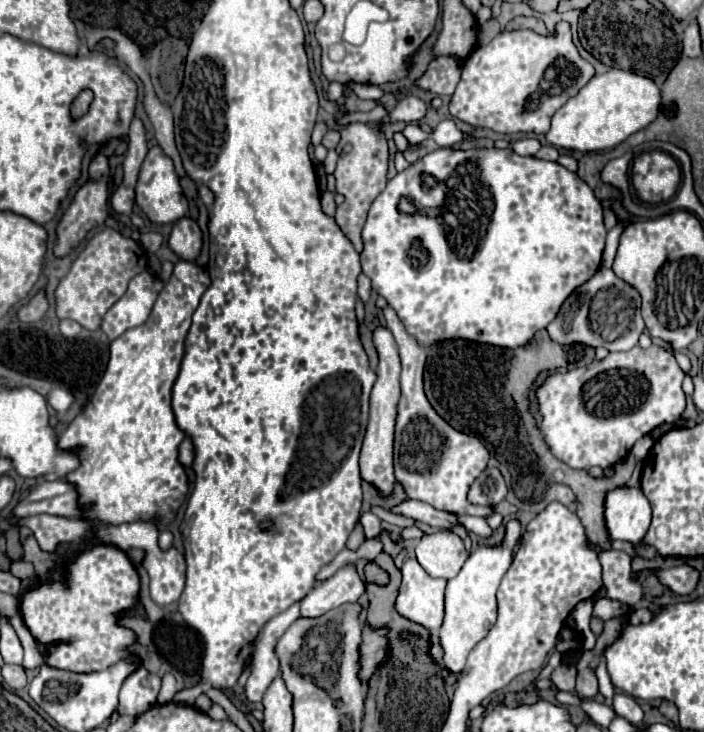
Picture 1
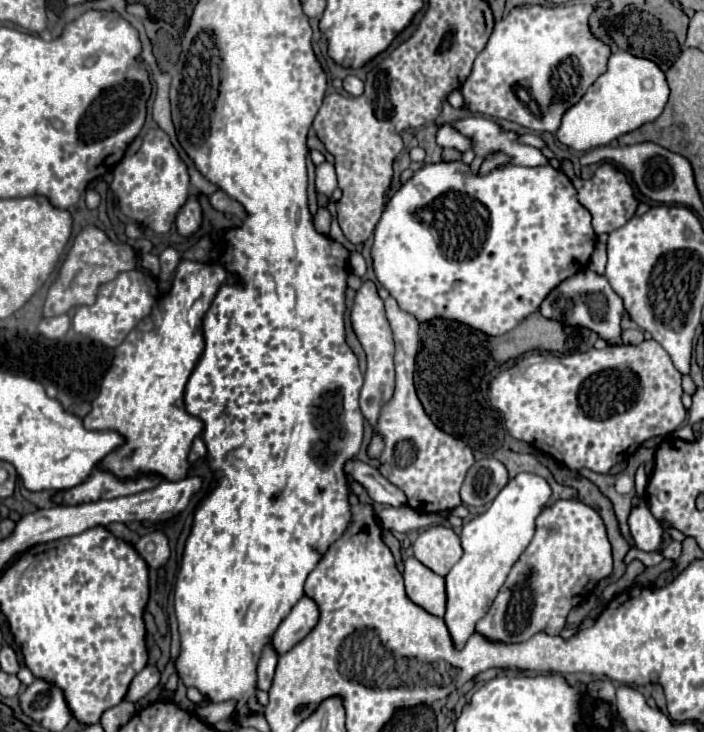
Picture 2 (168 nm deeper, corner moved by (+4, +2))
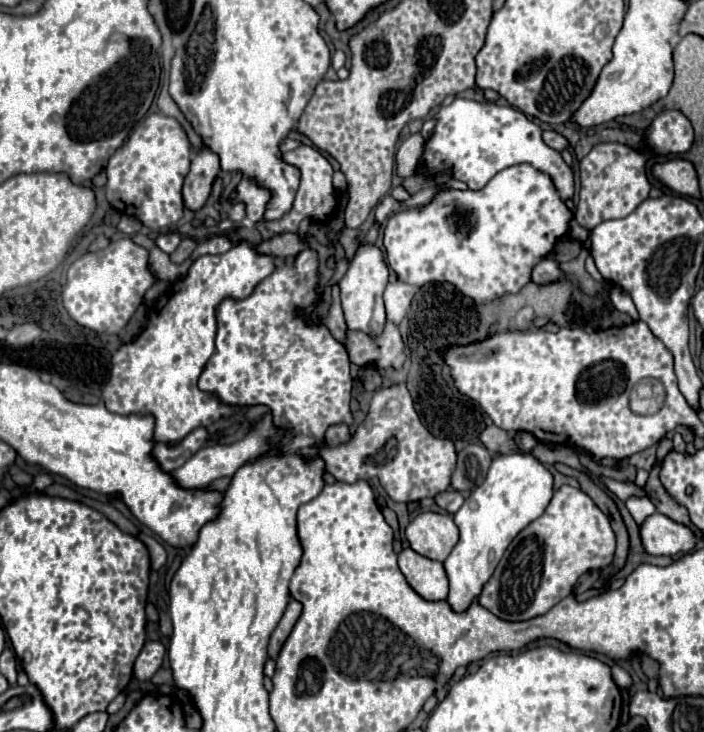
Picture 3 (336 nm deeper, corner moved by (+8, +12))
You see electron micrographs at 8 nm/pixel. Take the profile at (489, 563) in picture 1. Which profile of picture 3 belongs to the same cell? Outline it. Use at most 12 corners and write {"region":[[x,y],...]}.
{"region":[[528,454],[494,456],[454,514],[446,602],[466,612],[514,536],[540,518],[554,478]]}

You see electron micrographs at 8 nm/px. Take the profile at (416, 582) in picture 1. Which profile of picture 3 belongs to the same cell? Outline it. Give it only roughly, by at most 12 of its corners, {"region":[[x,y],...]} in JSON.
{"region":[[404,548],[398,566],[424,600],[446,600],[442,562]]}

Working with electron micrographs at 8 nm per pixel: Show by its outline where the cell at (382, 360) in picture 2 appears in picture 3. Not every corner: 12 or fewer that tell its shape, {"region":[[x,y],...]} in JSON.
{"region":[[360,246],[340,280],[350,330],[378,338],[388,266]]}

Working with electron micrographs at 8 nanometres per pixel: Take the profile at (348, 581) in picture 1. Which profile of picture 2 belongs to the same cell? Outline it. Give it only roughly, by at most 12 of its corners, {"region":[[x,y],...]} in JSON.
{"region":[[300,598],[272,638],[278,656],[316,626],[318,606]]}

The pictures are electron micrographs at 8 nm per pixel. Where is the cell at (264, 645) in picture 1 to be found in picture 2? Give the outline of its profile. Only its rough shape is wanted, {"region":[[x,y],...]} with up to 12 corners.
{"region":[[268,644],[258,664],[258,688],[270,690],[278,654]]}

